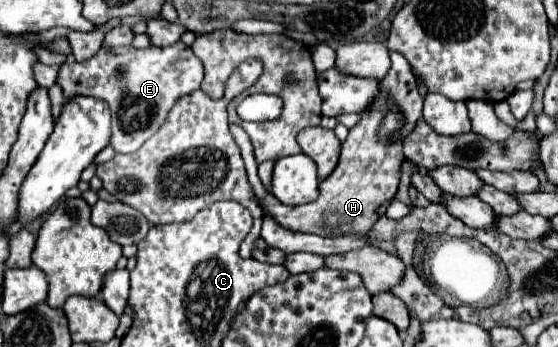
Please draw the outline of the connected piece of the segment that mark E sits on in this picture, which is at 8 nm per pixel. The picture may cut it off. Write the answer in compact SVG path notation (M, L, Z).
M182 41L168 47L136 49L132 45L104 49L86 59L64 63L56 83L62 85L64 95L90 95L102 99L112 111L112 139L110 145L118 153L134 153L142 147L154 131L164 123L174 99L200 87L204 69L200 59Z

